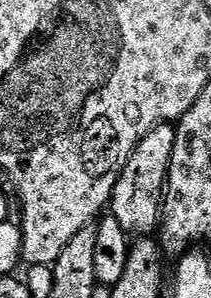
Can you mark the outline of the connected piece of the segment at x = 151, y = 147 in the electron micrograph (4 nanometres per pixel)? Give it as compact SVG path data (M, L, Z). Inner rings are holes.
M160 124L151 129L139 142L131 154L127 166L123 166L119 182L111 201L111 215L123 226L123 230L133 238L145 238L148 232L158 231L163 215L165 181L169 179L171 154L175 150L176 127L173 124ZM139 236L139 237L137 237Z

